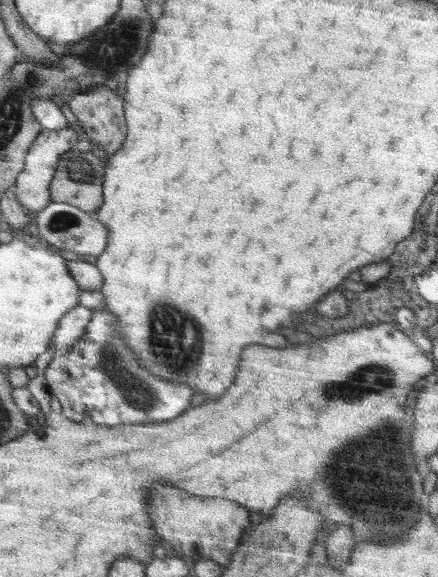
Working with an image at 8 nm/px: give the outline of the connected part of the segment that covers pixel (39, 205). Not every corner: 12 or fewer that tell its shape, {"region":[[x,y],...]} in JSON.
{"region":[[72,126],[47,130],[29,151],[17,188],[29,211],[54,200],[61,158],[83,139]]}

